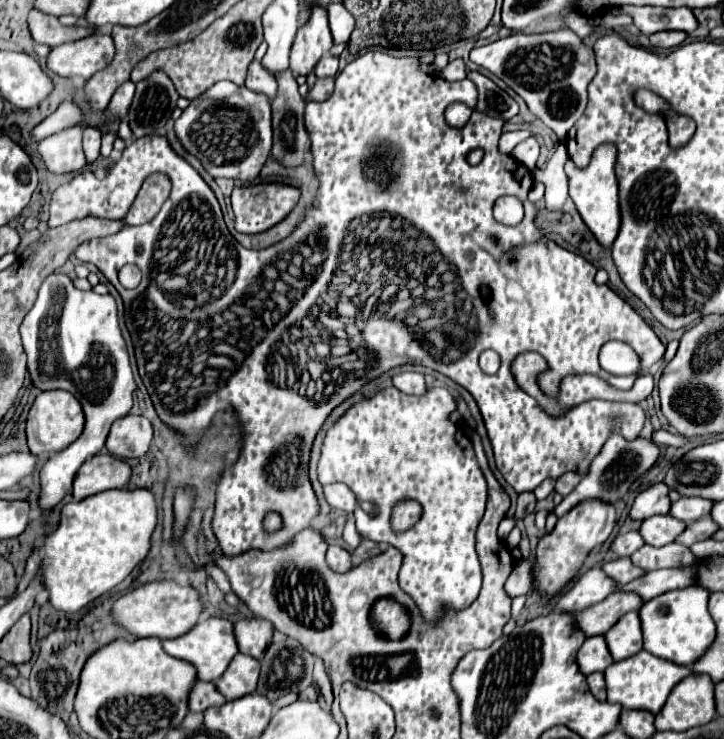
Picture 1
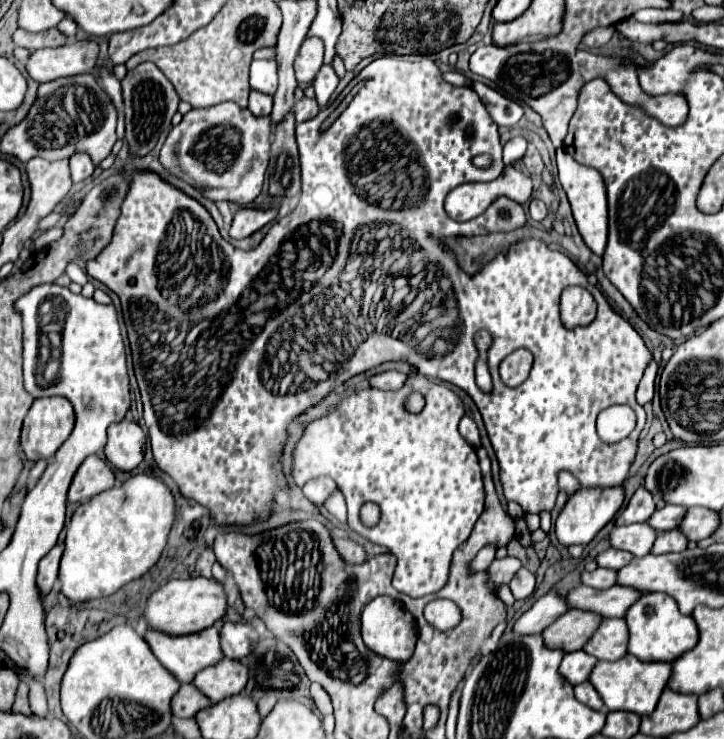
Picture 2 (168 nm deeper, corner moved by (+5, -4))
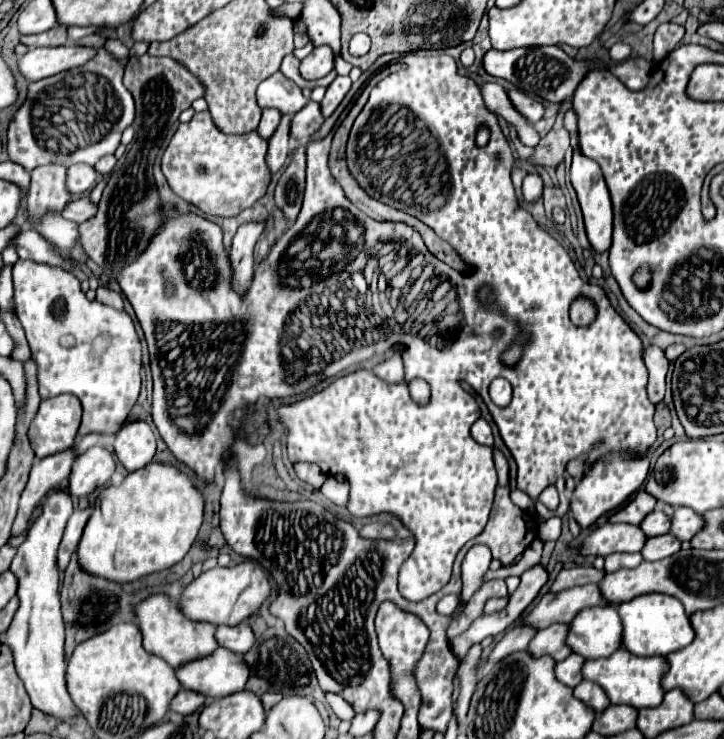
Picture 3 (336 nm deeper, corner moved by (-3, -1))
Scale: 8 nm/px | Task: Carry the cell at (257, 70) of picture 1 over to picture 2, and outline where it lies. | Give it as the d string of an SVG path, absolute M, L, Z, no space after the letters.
M251 91L251 95L249 95L249 111L251 111L255 117L271 115L271 109L273 109L273 97L267 97L265 93L255 93L255 91Z

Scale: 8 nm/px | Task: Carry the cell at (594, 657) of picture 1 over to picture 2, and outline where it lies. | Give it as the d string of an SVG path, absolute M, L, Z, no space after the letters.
M575 651L575 653L567 653L561 661L559 673L561 677L565 677L571 685L579 685L583 681L587 681L589 677L589 669L597 663L595 657L587 655L585 651Z

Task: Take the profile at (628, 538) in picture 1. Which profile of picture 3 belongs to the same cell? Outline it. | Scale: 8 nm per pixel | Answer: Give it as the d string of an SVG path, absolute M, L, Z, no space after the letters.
M615 552L605 556L605 572L615 572L619 568L635 568L643 560L641 554L625 554L625 552Z

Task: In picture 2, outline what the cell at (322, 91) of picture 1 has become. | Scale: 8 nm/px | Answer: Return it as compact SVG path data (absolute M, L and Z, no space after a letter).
M303 97L301 101L297 101L293 105L293 113L295 113L295 121L301 123L301 121L309 121L313 119L317 113L319 113L319 105L315 99L309 99L309 97Z

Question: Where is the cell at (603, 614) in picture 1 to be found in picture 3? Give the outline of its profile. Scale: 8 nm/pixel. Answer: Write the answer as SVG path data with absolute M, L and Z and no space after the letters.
M557 622L555 626L547 626L537 632L537 636L531 640L527 650L533 656L553 656L557 662L565 660L571 654L571 648L567 646L567 634L569 634L569 624Z

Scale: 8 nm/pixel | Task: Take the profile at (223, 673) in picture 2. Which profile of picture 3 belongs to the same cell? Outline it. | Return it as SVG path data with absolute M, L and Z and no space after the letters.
M217 648L215 654L181 666L177 678L183 688L199 692L211 698L225 698L245 688L249 678L249 666L241 654L227 648Z

